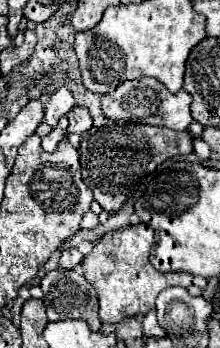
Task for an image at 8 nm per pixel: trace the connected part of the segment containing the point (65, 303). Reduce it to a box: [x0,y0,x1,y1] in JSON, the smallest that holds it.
[42,270,100,332]

